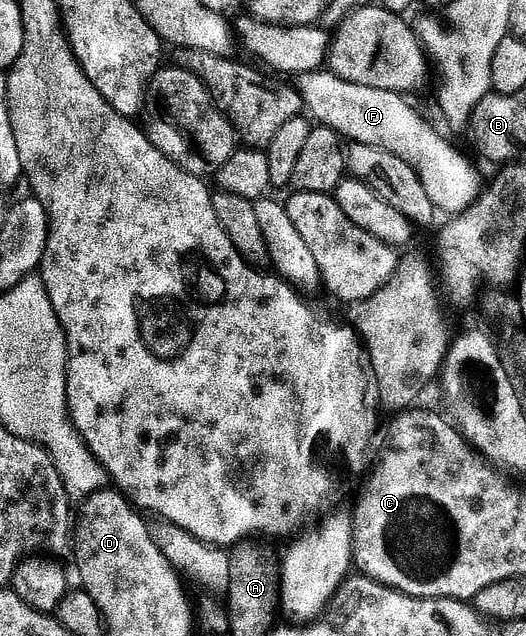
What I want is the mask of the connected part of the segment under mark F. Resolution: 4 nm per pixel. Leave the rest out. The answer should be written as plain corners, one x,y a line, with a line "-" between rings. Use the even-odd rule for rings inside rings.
320,69
310,73
300,74
295,81
295,88
301,96
304,108
318,120
316,121
324,128
335,130
348,142
364,143
367,146
379,147
380,150
390,151
393,155
403,159
403,162
418,173
423,187
434,210
441,209
445,215
460,215
470,206
477,202
477,198
483,192
481,177
477,174
477,169
452,145
449,141
444,141
411,106
406,98
397,92
387,91
385,88
363,87
362,84
353,84
350,81
339,79
334,73
327,69

